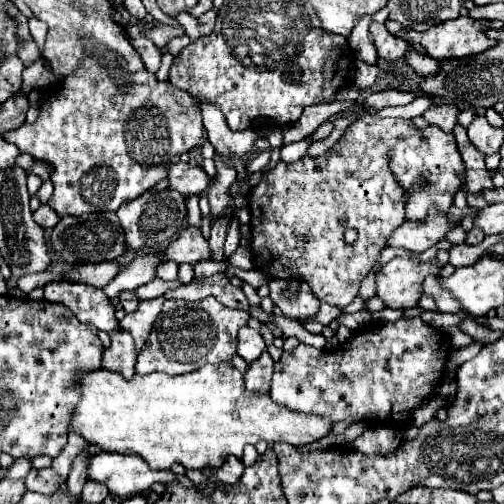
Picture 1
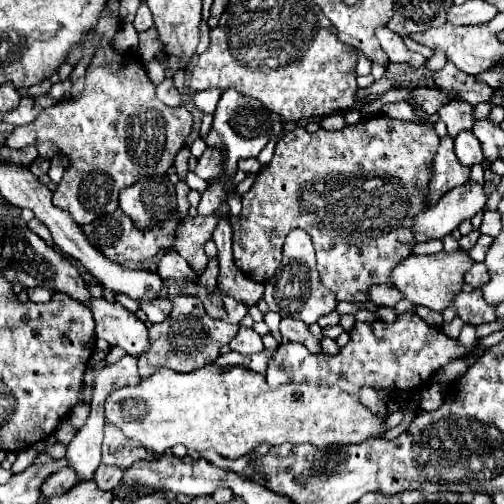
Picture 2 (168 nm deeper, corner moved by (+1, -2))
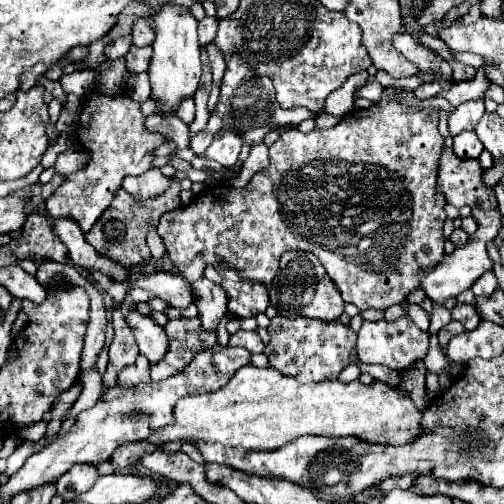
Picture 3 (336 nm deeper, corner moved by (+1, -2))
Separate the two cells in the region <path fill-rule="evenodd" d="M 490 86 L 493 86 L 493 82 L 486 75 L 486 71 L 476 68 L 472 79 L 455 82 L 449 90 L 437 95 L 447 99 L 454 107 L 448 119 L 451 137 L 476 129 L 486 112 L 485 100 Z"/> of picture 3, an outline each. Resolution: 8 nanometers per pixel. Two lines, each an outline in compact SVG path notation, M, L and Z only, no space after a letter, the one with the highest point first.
M476 68L474 76L470 80L455 82L449 90L438 94L438 97L447 99L455 108L466 101L486 100L487 91L493 86L490 77L482 68Z
M471 100L457 105L448 119L450 136L455 137L463 131L475 130L485 112L485 100Z

